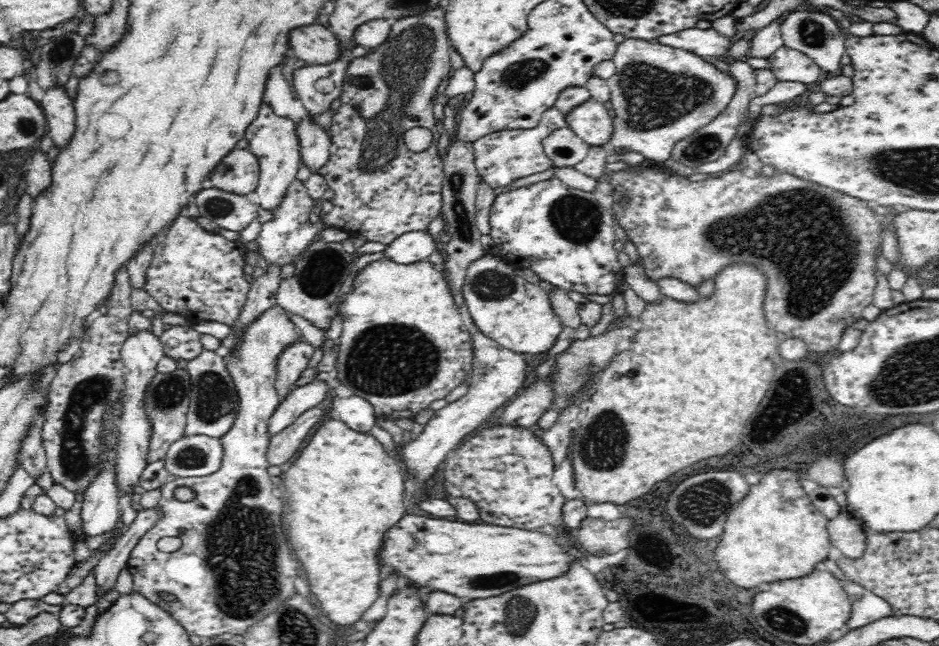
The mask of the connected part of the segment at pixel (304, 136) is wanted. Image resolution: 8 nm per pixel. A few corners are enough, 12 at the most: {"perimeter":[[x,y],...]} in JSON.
{"perimeter":[[310,114],[298,122],[301,162],[315,172],[332,135]]}

